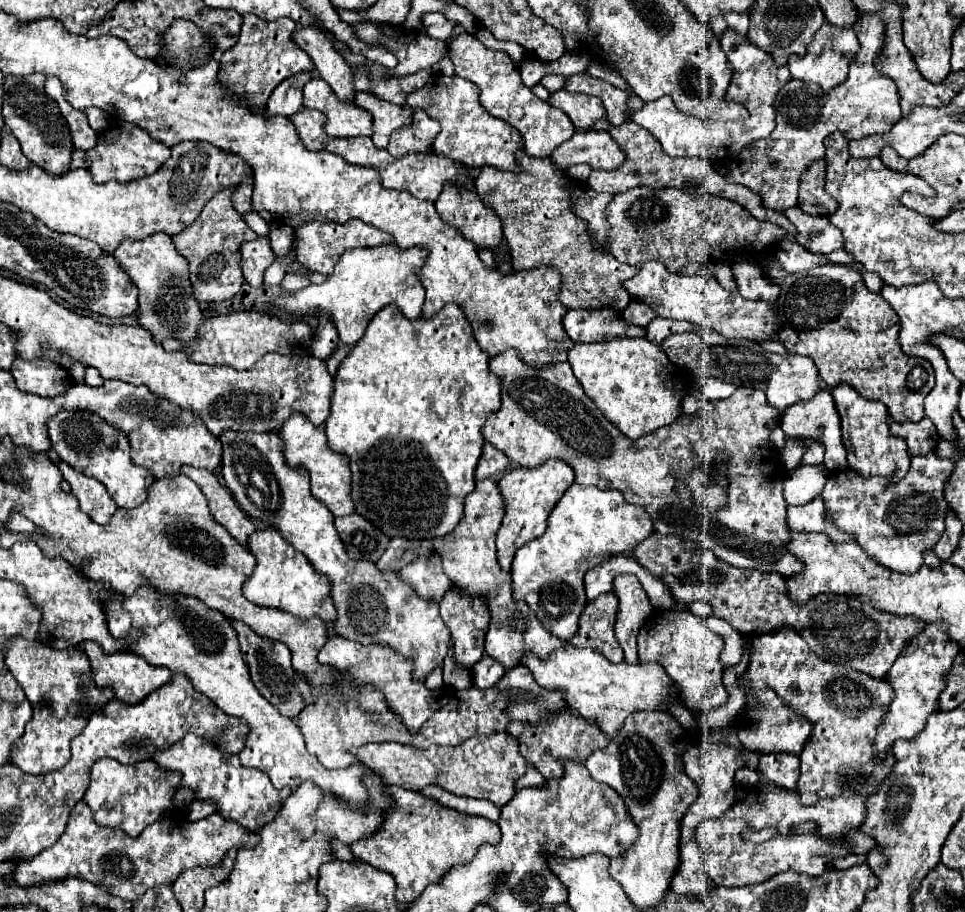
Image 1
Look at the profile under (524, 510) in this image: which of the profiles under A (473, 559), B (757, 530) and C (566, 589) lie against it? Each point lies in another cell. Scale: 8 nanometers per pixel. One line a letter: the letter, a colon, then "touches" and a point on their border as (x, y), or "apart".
A: touches (499, 527)
B: touches (548, 459)
C: touches (545, 528)

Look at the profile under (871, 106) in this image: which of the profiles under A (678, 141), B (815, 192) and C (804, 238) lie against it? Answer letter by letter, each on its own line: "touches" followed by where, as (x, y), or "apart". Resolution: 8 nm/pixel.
A: touches (764, 137)
B: touches (801, 174)
C: touches (788, 206)

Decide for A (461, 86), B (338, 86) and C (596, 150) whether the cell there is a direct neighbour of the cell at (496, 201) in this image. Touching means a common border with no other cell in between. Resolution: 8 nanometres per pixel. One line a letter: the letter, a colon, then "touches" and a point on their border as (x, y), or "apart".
A: touches (500, 169)
B: apart
C: touches (555, 165)

